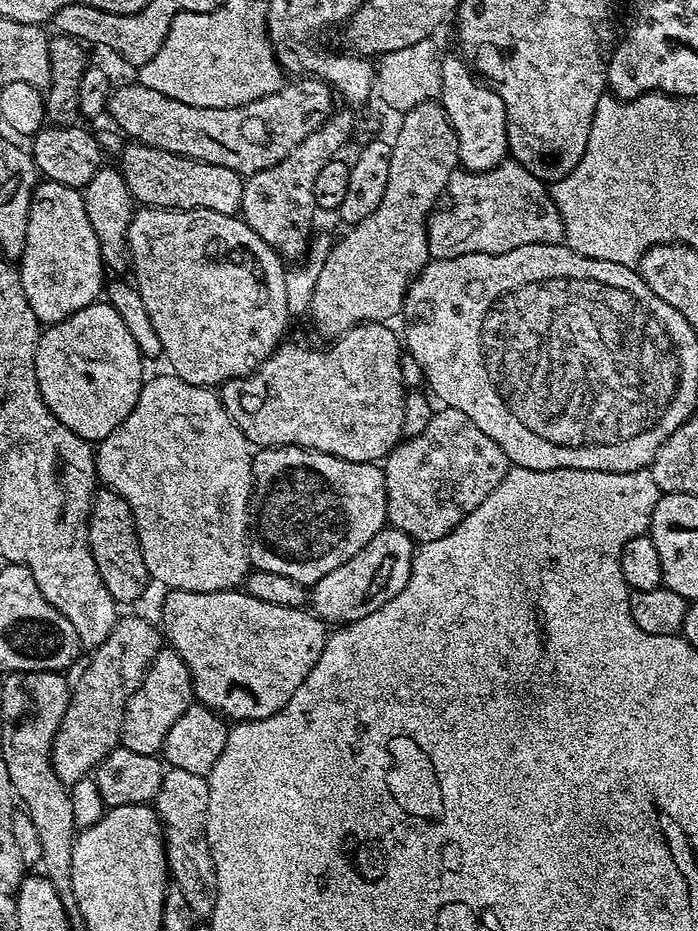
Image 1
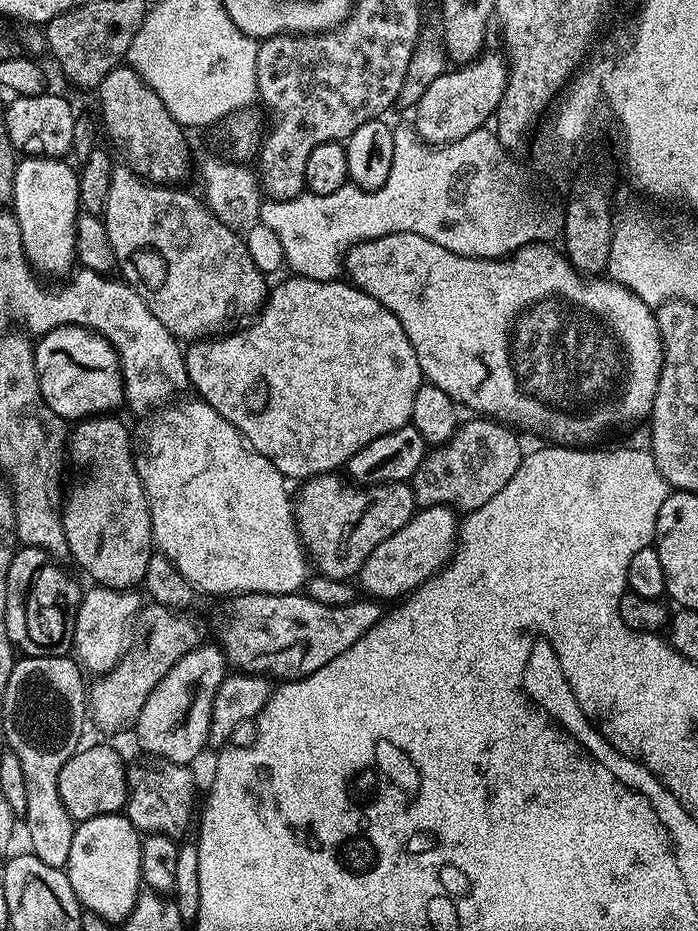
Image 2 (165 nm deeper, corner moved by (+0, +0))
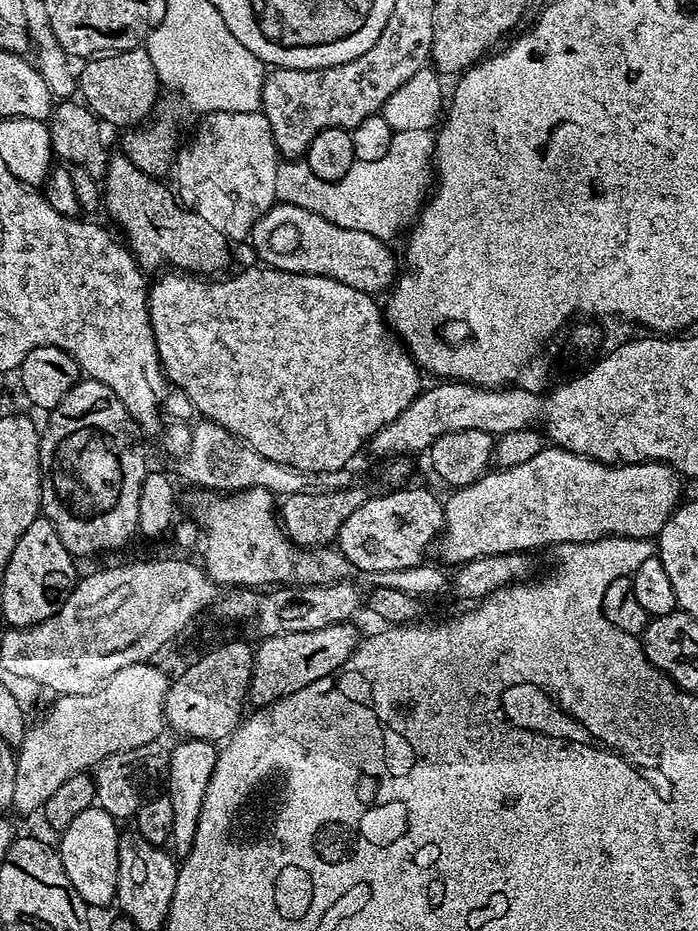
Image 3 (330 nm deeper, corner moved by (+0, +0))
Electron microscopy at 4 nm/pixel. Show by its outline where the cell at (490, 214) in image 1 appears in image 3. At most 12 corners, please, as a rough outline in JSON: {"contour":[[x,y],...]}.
{"contour":[[392,133],[375,162],[323,180],[277,166],[276,199],[391,241],[420,215],[436,137]]}

